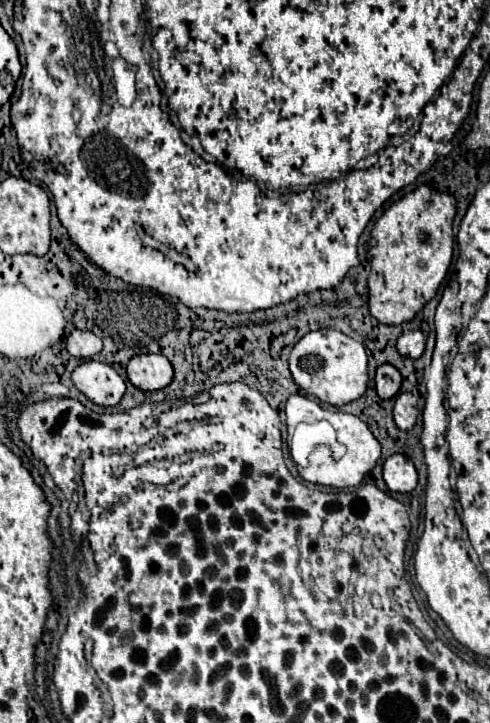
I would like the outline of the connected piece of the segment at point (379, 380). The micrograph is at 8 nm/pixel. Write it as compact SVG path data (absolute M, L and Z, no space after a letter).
M382 364L376 370L376 392L382 400L390 400L400 390L400 372L392 364Z

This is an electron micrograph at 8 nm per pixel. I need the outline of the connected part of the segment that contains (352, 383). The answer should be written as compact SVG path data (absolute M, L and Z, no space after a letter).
M336 330L308 332L290 354L290 372L294 382L308 394L332 406L344 406L358 400L368 386L368 356L364 346Z

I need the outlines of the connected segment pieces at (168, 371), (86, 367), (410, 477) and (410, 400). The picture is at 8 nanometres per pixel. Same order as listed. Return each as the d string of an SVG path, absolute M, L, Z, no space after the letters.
M142 354L128 362L128 378L140 390L164 390L172 378L172 364L162 354Z
M96 360L80 364L72 372L76 388L98 406L116 406L126 394L126 382L112 366Z
M392 454L390 458L386 458L382 470L386 488L392 492L412 492L418 484L416 468L412 460L406 458L404 454Z
M402 392L396 398L396 406L394 406L394 422L400 430L410 430L416 424L420 410L418 410L418 402L410 392Z

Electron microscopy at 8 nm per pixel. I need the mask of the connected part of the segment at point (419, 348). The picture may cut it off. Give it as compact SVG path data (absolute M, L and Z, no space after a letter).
M420 330L402 334L398 338L398 344L396 344L400 356L410 358L410 360L418 360L424 354L424 346L426 346L426 338L424 338L424 334Z

